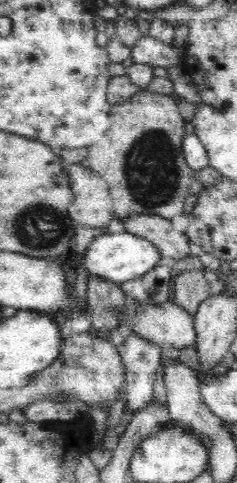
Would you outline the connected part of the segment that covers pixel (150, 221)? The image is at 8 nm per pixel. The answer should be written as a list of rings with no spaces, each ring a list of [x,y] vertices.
[[[131,214],[122,223],[125,231],[139,238],[146,238],[148,242],[156,246],[163,258],[173,258],[177,261],[191,256],[189,237],[185,232],[173,229],[171,221],[162,216]]]

